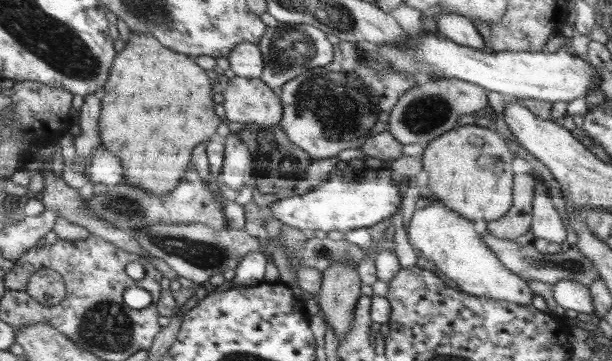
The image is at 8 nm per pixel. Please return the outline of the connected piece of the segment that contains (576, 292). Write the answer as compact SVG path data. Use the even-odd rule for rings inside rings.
M563 280L553 285L554 299L566 310L586 313L596 320L593 296L590 287L582 283Z

